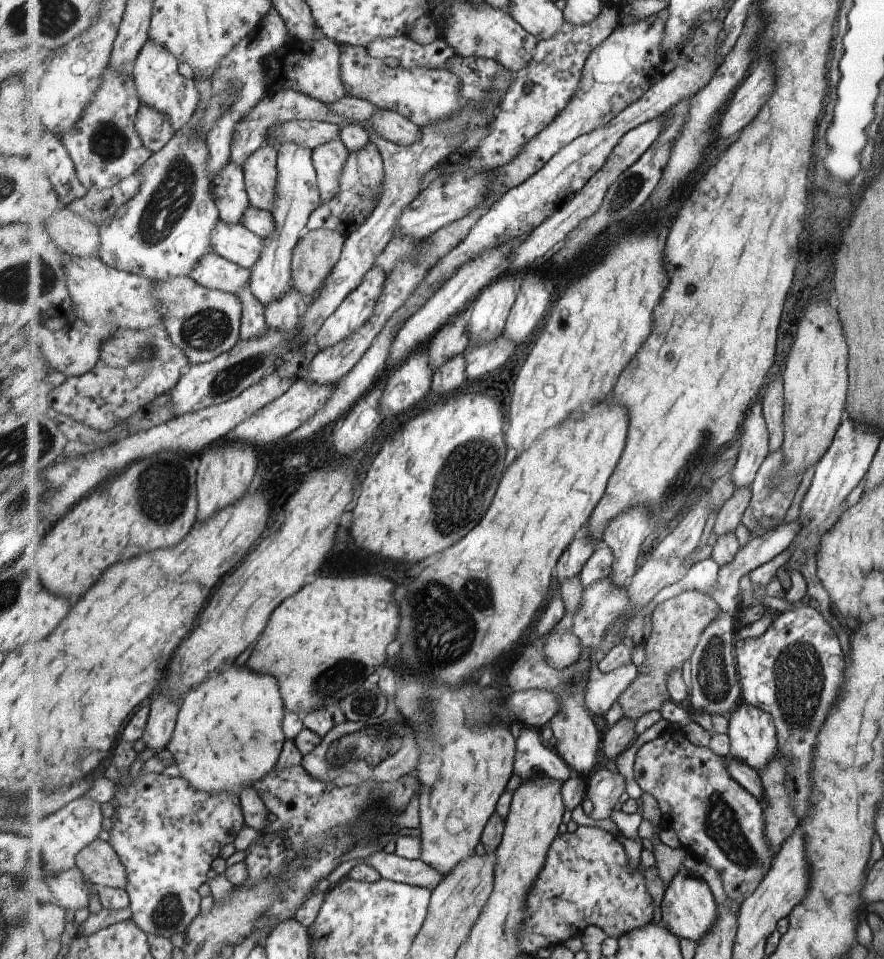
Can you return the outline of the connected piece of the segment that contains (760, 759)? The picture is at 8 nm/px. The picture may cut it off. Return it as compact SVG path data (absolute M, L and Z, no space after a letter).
M742 701L727 720L730 755L755 770L767 766L779 746L774 716Z

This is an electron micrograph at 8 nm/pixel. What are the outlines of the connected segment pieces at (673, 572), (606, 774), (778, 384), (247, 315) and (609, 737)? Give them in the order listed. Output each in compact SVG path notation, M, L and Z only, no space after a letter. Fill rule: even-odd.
M705 543L697 547L686 557L672 557L662 561L651 558L633 575L628 583L630 595L634 606L630 613L637 609L643 609L657 592L661 592L667 586L671 587L678 583L692 569L692 566L705 559L711 559L714 553L714 546ZM691 562L694 562L694 564Z
M603 765L588 776L588 798L593 802L590 814L595 820L611 818L613 808L625 792L627 778L621 772L609 770Z
M779 374L773 384L767 386L763 398L764 417L770 432L770 450L778 451L784 445L784 378Z
M247 285L236 292L242 304L242 317L240 333L241 339L250 339L265 334L269 328L264 304L255 296Z
M623 716L606 730L605 738L602 740L603 759L614 761L629 748L637 736L635 726L637 720Z

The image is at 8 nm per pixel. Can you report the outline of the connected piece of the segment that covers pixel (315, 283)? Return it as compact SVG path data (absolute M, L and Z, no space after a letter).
M337 229L306 230L294 250L292 282L310 303L340 261L345 234Z

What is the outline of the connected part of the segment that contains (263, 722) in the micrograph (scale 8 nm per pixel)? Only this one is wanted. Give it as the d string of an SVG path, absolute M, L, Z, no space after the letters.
M246 664L241 667L233 665L215 673L185 694L176 732L167 750L175 756L179 776L186 778L194 789L212 795L229 793L240 798L243 790L255 786L280 761L286 743L283 732L283 716L286 711L280 682L273 675L256 673Z

